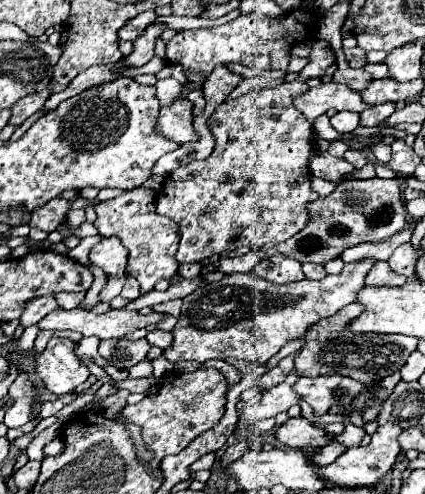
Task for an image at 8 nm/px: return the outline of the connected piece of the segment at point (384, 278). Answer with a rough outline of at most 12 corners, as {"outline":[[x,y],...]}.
{"outline":[[377,261],[365,279],[367,287],[399,287],[407,279]]}

